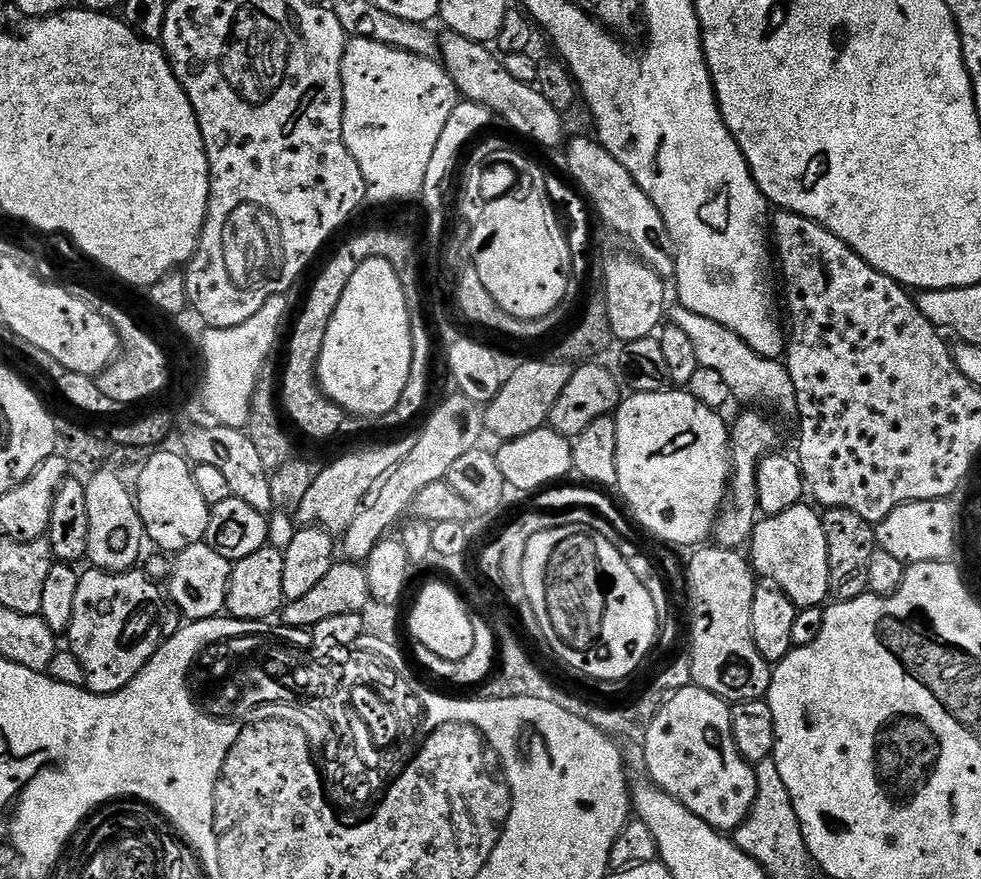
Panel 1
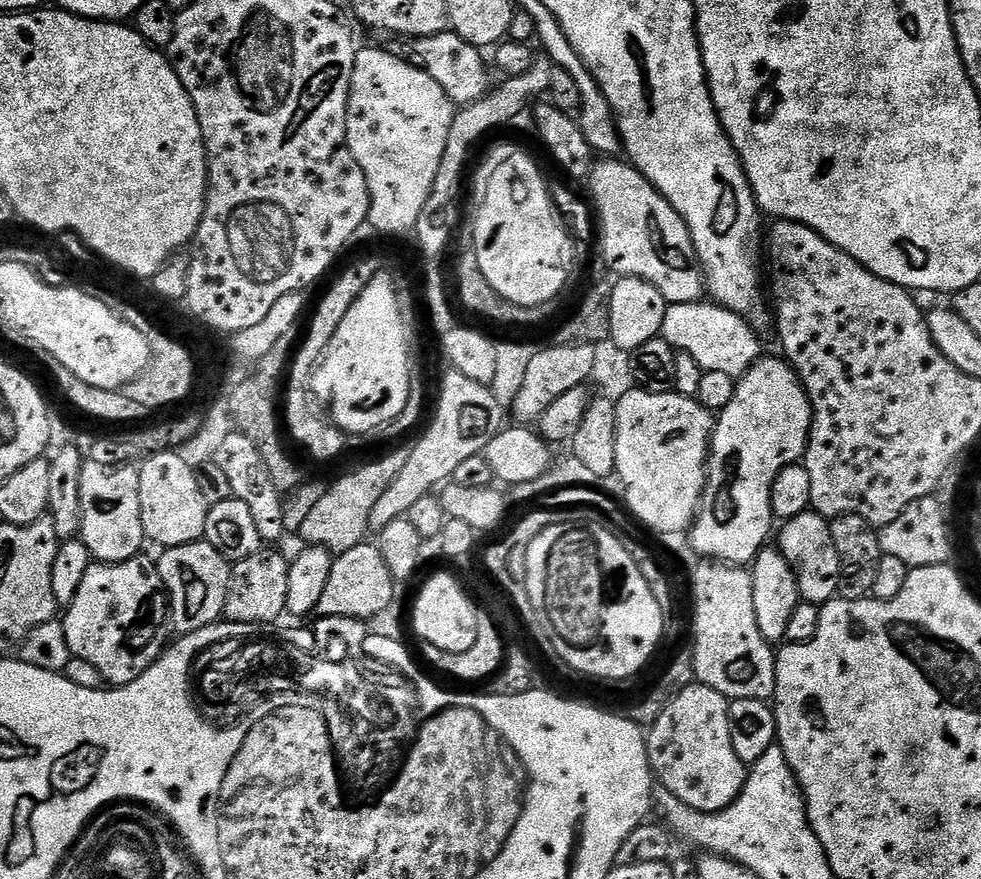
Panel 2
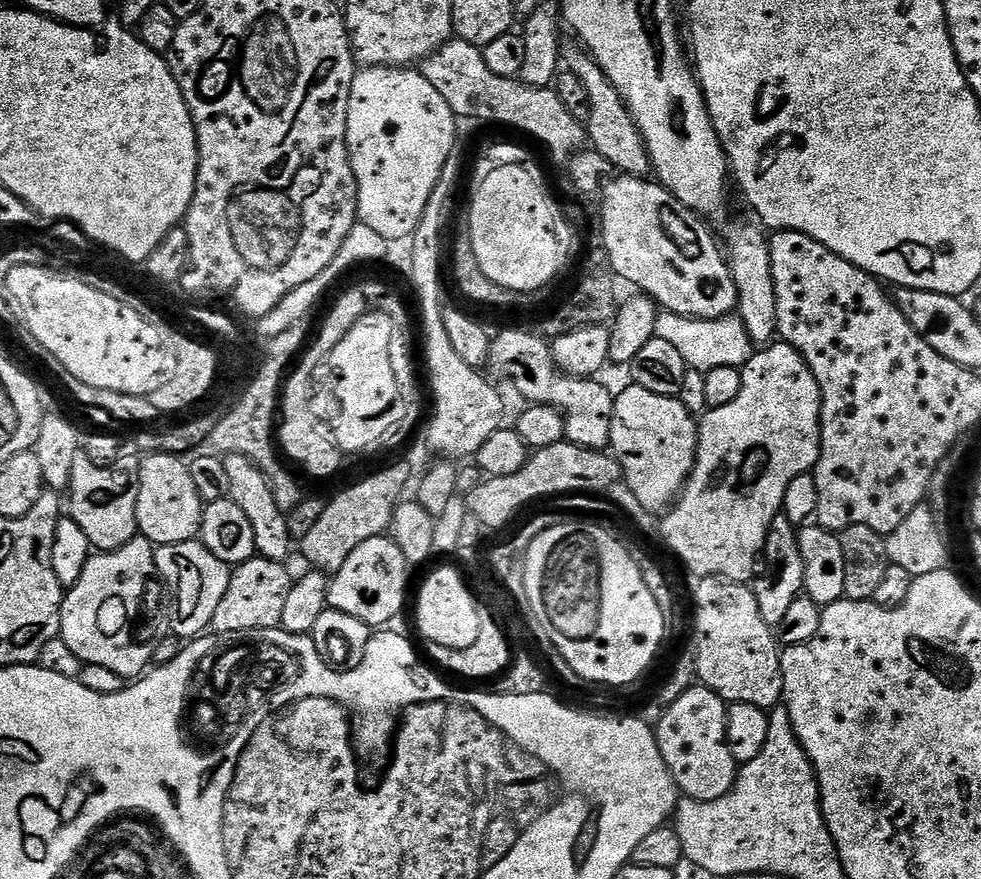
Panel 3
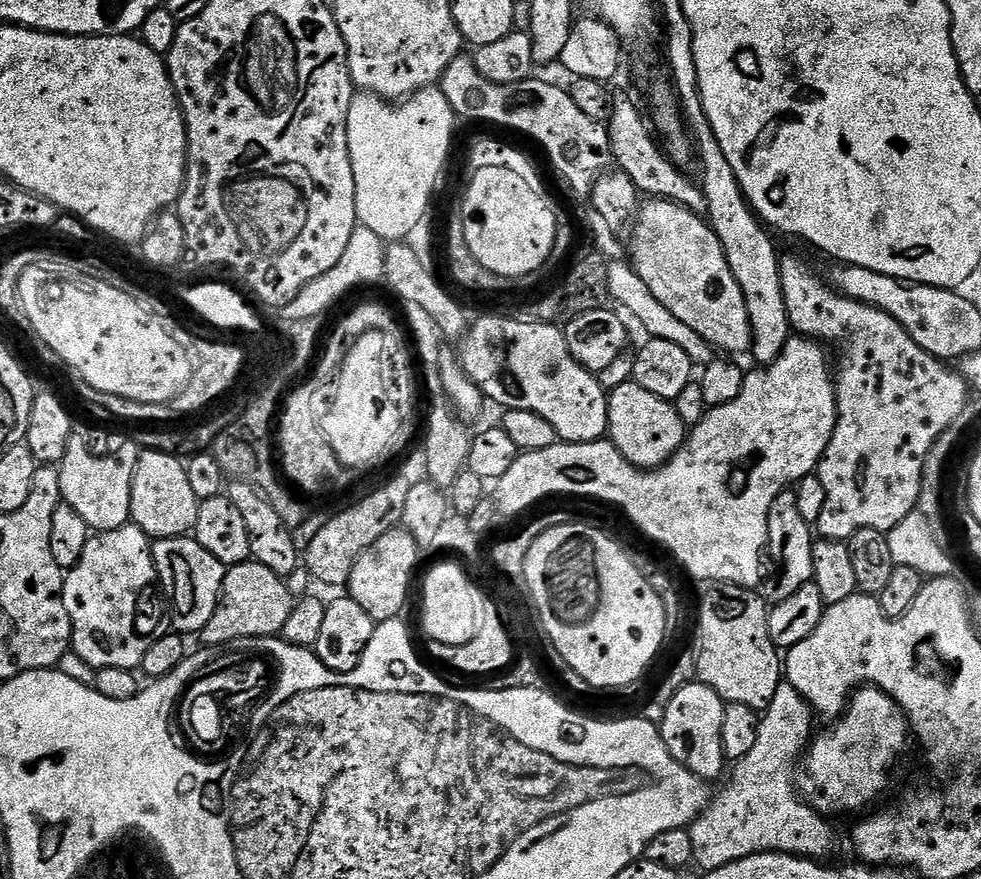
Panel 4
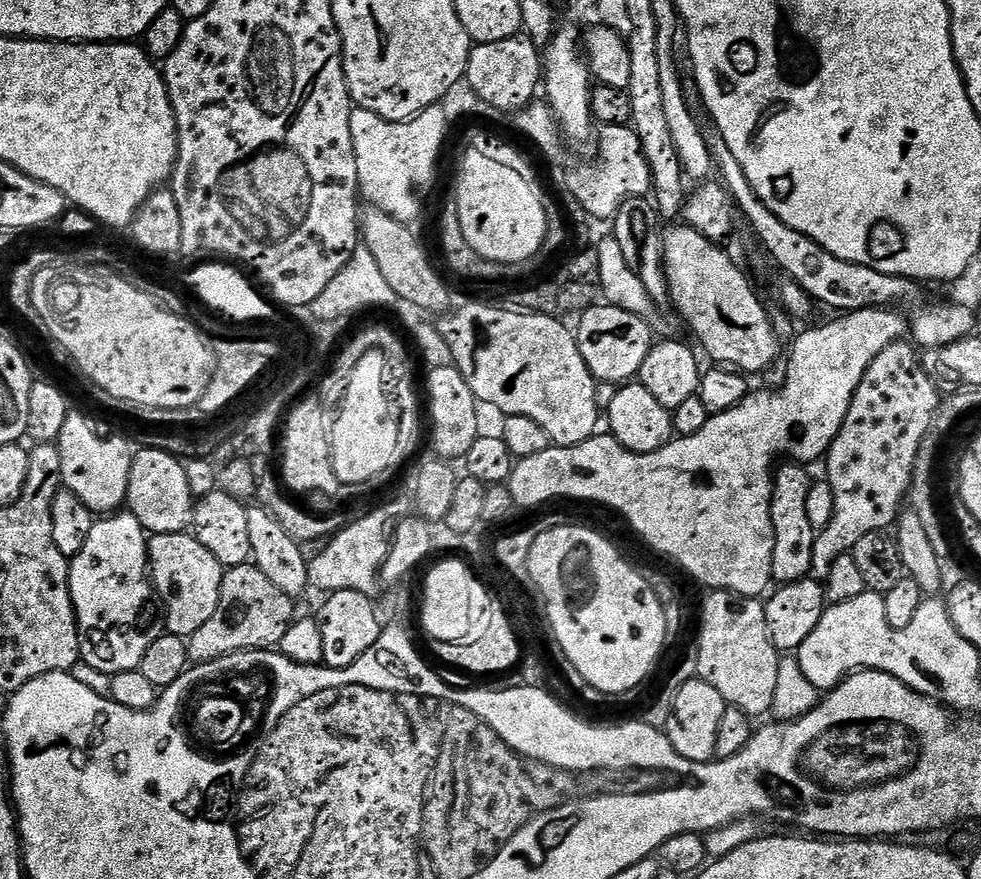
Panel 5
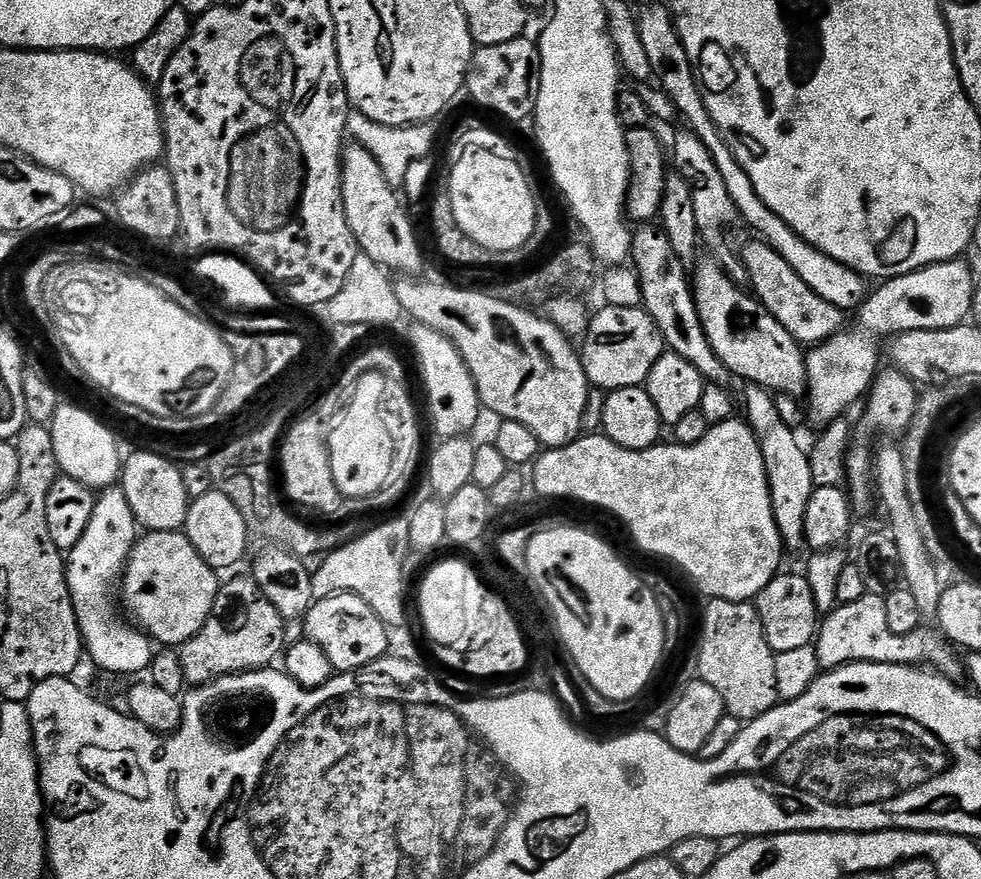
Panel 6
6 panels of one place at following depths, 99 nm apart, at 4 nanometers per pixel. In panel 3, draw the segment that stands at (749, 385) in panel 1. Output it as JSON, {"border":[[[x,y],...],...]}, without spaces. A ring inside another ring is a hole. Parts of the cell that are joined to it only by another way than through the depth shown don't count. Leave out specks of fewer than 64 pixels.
{"border":[[[661,311],[656,318],[657,339],[670,342],[681,354],[689,369],[709,372],[719,366],[741,368],[752,357],[754,343],[738,316],[724,317],[716,320],[694,320],[688,316]]]}

